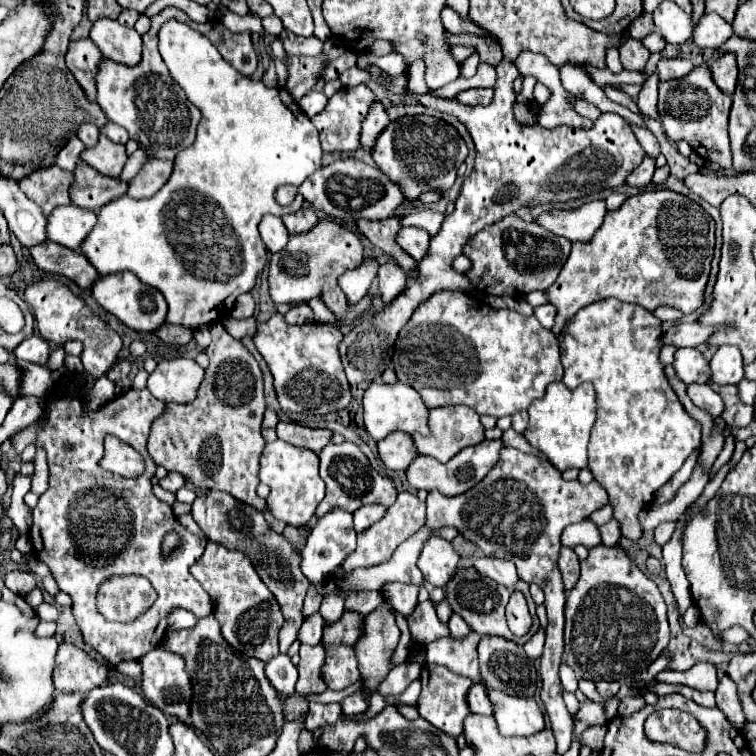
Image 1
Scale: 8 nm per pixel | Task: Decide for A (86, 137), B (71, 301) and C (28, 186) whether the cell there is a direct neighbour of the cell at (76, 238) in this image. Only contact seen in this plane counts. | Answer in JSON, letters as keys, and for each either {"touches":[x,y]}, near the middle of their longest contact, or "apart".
{"A":"apart","B":"apart","C":{"touches":[58,206]}}

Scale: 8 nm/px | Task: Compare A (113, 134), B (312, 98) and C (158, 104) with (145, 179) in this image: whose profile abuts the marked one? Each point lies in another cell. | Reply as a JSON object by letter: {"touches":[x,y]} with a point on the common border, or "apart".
{"A":"apart","B":"apart","C":{"touches":[160,158]}}

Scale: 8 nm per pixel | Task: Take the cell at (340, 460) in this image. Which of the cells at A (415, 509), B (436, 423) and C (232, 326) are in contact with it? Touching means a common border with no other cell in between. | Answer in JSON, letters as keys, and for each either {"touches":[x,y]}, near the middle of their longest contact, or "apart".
{"A":{"touches":[394,500]},"B":"apart","C":"apart"}

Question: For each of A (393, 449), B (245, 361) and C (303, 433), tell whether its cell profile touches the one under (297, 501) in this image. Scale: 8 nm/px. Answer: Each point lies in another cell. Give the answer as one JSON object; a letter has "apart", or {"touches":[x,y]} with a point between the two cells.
{"A":"apart","B":{"touches":[259,463]},"C":{"touches":[297,445]}}

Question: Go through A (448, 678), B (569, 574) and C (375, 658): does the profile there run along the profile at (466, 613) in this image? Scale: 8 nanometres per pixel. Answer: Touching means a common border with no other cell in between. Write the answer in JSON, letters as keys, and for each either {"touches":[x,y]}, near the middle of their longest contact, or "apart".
{"A":"apart","B":"apart","C":"apart"}

